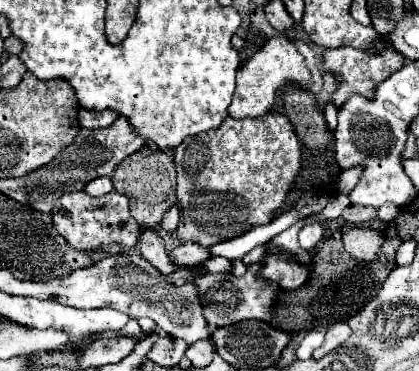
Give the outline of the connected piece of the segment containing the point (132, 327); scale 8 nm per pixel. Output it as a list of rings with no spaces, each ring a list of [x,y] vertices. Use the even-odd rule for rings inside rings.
[[[130,319],[128,323],[126,323],[126,327],[120,331],[105,331],[104,335],[102,337],[116,337],[116,336],[131,336],[135,337],[138,340],[141,340],[143,337],[146,337],[146,333],[142,333],[142,329],[140,329],[140,326],[138,324],[138,321],[136,319]]]

